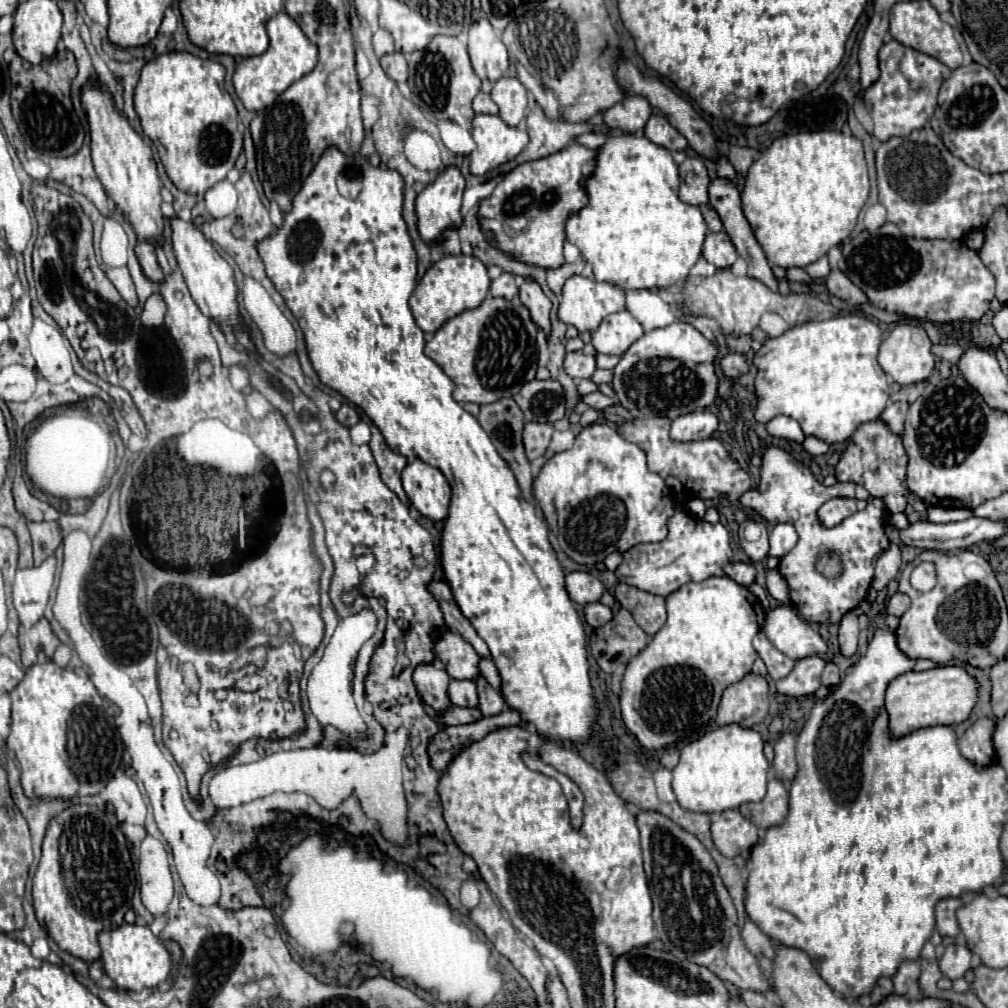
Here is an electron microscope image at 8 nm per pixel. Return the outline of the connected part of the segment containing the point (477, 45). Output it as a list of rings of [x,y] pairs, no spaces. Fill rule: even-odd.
[[[480,18],[470,26],[468,54],[472,68],[480,78],[496,82],[508,70],[508,52],[486,18]]]

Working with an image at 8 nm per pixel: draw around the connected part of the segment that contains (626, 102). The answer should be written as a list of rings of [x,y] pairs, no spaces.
[[[626,96],[622,102],[614,104],[604,112],[604,124],[608,128],[618,128],[622,132],[634,134],[642,130],[652,116],[652,108],[642,96]]]

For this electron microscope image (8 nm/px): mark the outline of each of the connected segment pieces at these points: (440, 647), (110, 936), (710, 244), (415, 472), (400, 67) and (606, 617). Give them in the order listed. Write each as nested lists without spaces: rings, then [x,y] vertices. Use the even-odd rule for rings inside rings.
[[[436,628],[436,634],[438,640],[434,642],[434,652],[442,660],[448,676],[458,680],[474,680],[474,674],[480,674],[478,654],[474,654],[474,648],[454,630]]]
[[[122,924],[110,932],[106,932],[106,930],[100,932],[98,942],[102,948],[104,972],[124,992],[140,992],[144,988],[156,988],[170,974],[172,956],[166,950],[166,946],[152,934],[152,930],[148,926]]]
[[[708,232],[704,246],[702,246],[702,256],[710,264],[720,266],[720,268],[732,266],[734,260],[738,258],[736,248],[734,248],[734,244],[726,232]]]
[[[412,460],[402,470],[404,490],[414,508],[432,522],[444,520],[450,506],[450,484],[438,468]]]
[[[392,52],[392,54],[384,54],[380,58],[382,68],[386,70],[386,74],[396,80],[396,82],[406,82],[408,78],[408,60],[404,54],[400,52]]]
[[[594,602],[594,604],[588,604],[584,608],[584,616],[586,616],[586,622],[594,628],[598,626],[604,626],[606,622],[612,620],[612,610],[600,602]]]

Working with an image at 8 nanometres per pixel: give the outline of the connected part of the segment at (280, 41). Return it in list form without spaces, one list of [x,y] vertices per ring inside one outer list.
[[[280,12],[274,18],[268,20],[268,36],[270,46],[264,54],[244,58],[234,72],[234,88],[246,110],[262,110],[270,106],[290,84],[300,80],[304,74],[312,72],[312,68],[318,62],[318,48],[308,40],[308,36],[302,32],[302,28],[286,14]]]

